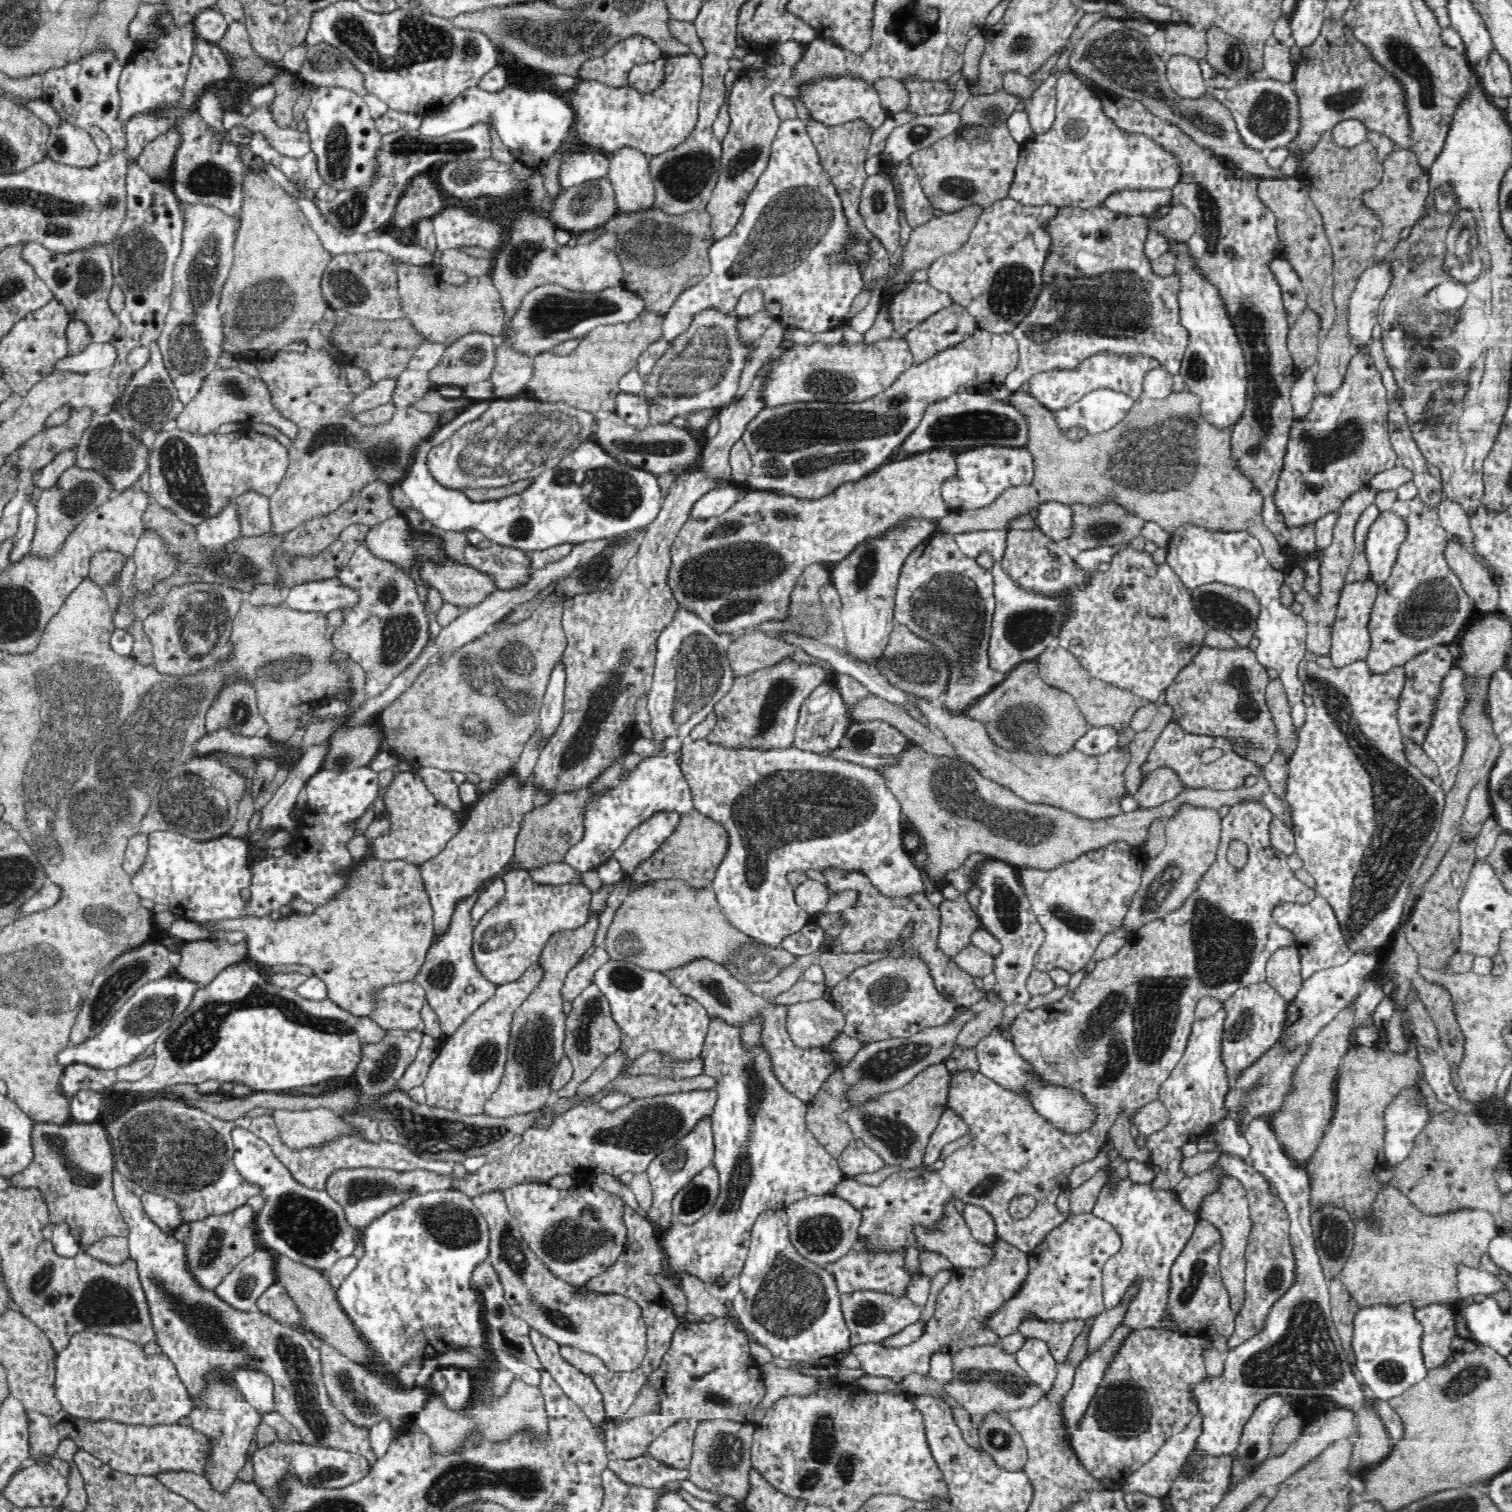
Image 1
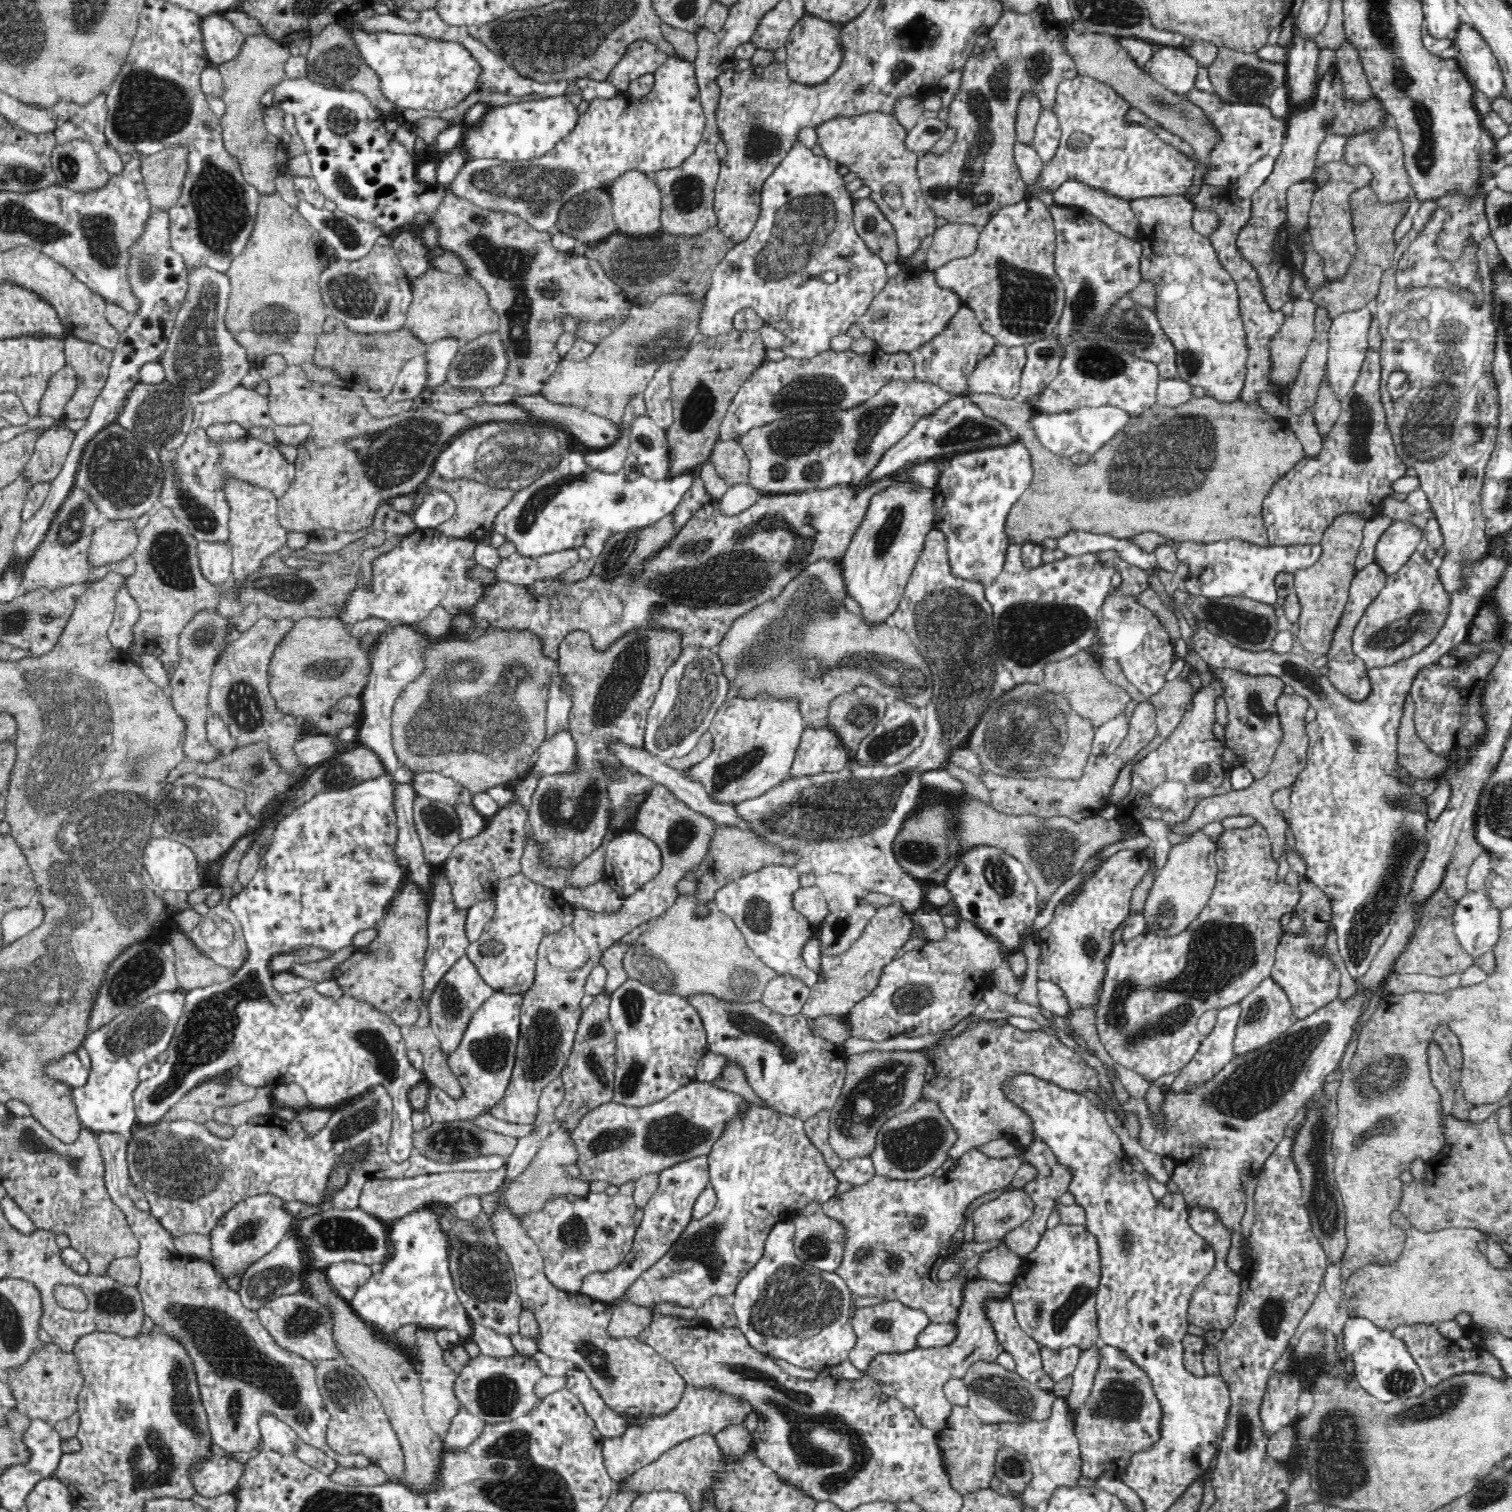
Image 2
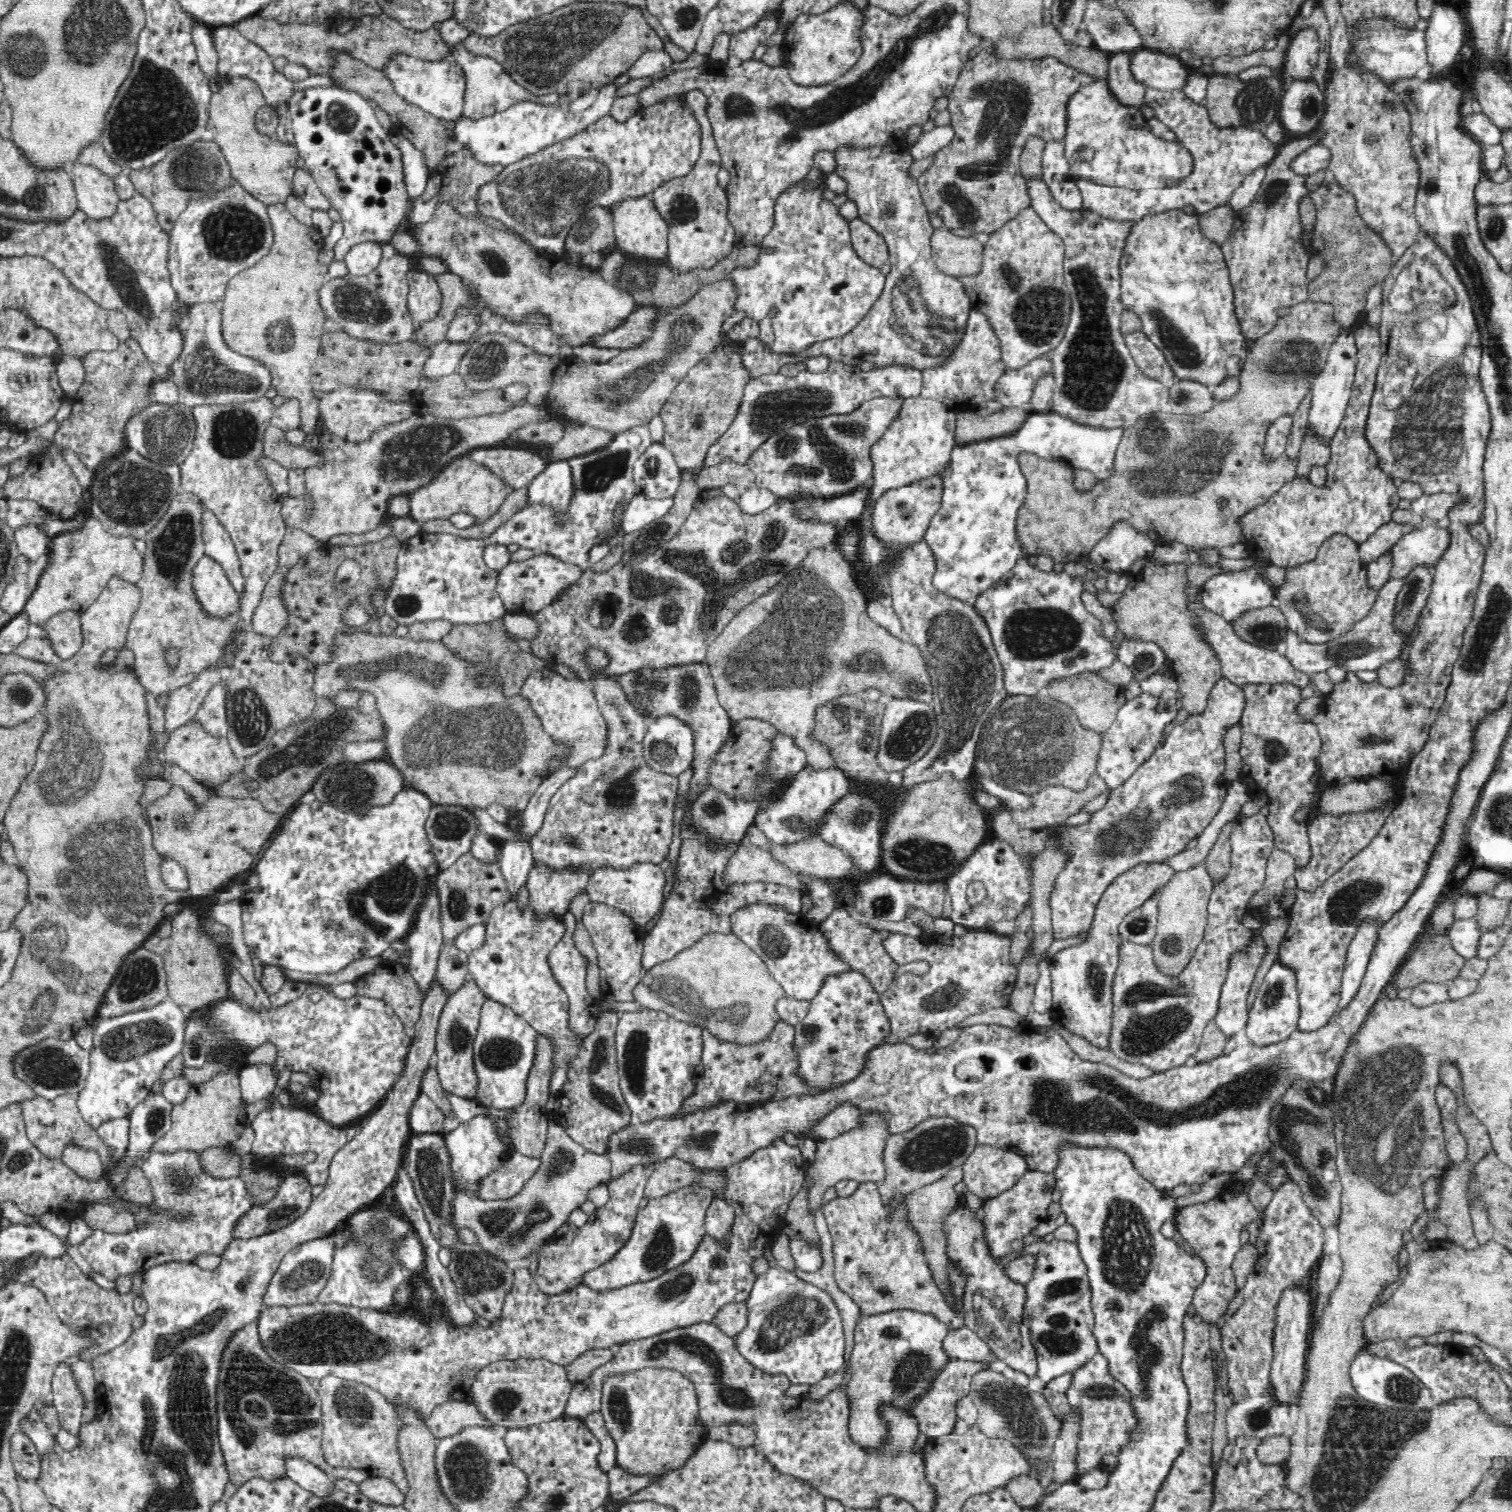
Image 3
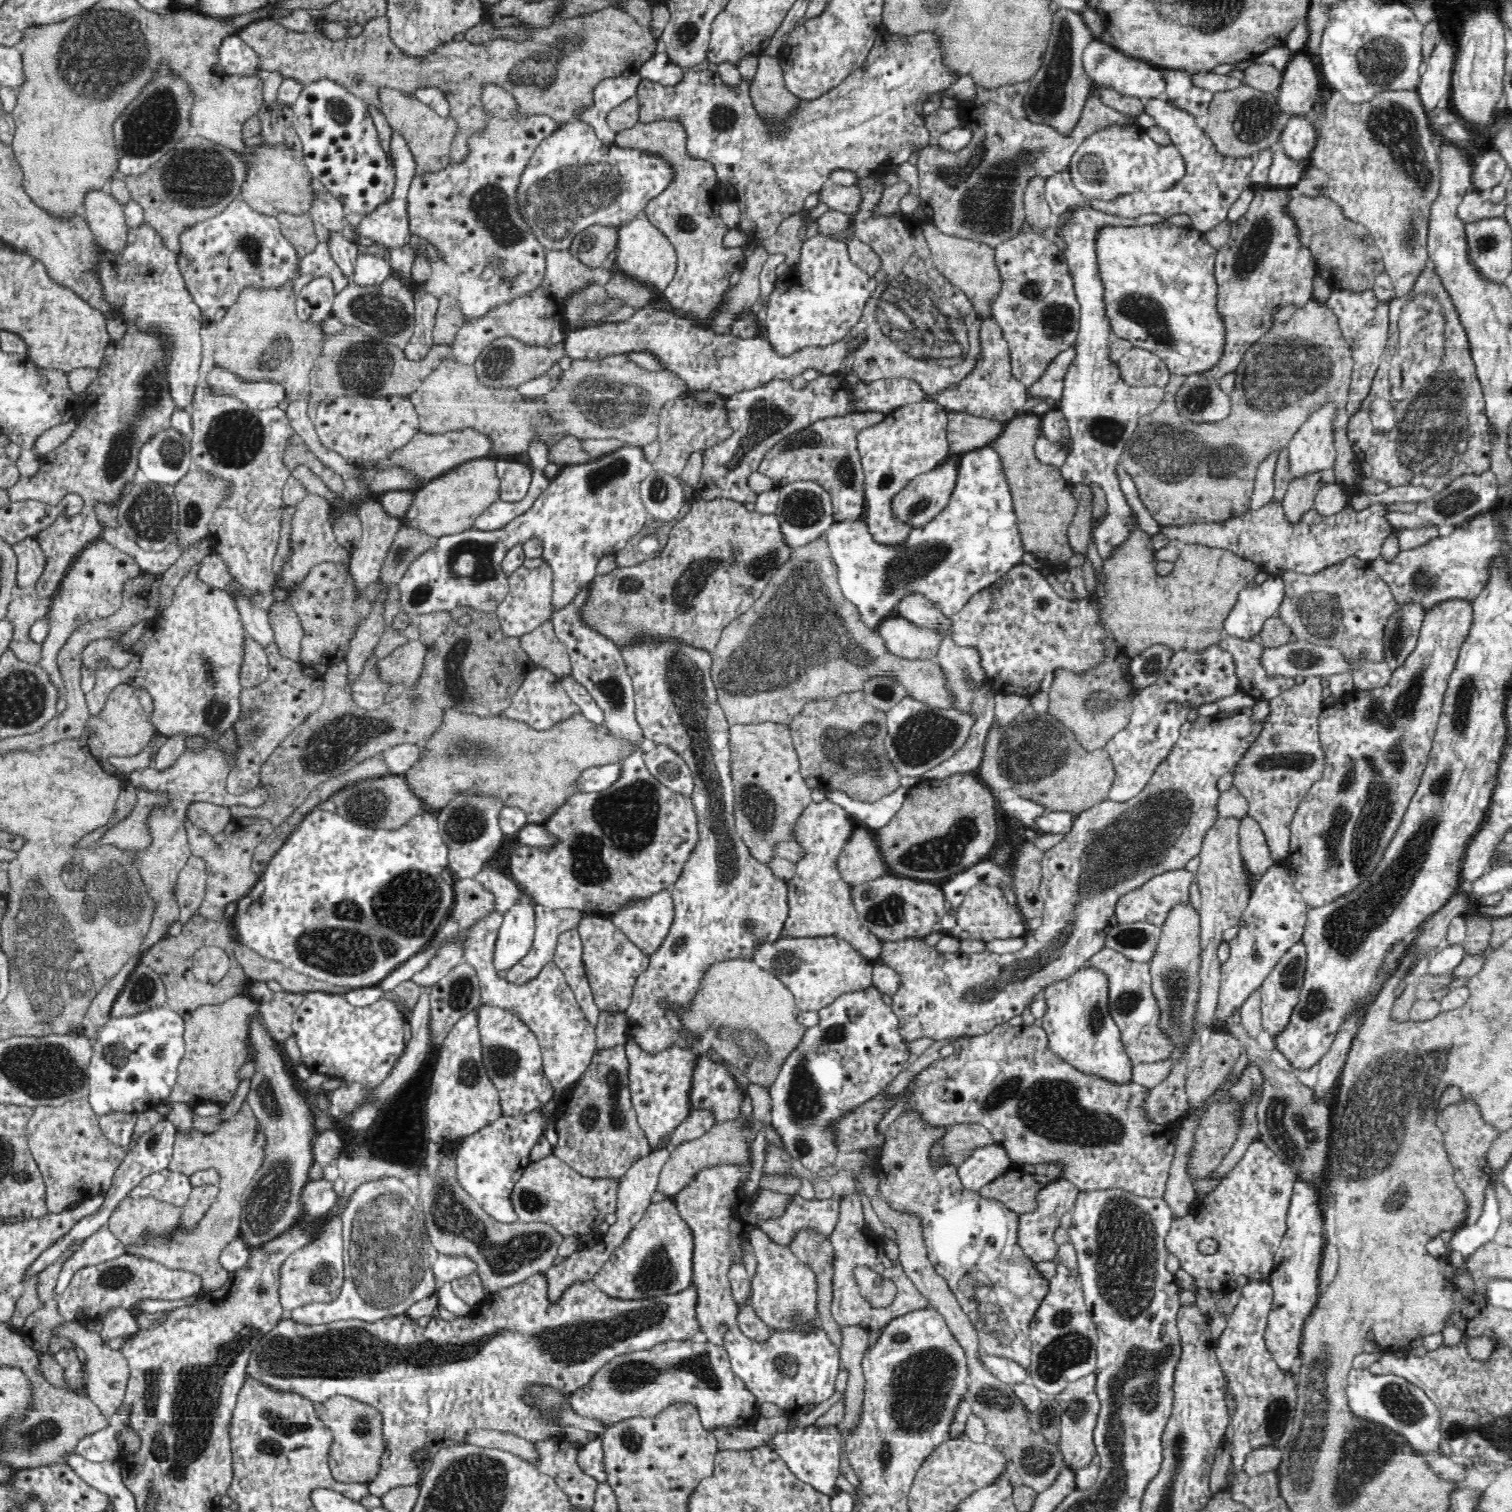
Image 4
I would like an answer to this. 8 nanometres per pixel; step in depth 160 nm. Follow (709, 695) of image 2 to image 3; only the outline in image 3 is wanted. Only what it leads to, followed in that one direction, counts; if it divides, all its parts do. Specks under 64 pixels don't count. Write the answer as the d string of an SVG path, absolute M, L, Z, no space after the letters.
M664 714L648 722L642 748L644 759L658 773L680 776L693 763L691 728L673 714Z

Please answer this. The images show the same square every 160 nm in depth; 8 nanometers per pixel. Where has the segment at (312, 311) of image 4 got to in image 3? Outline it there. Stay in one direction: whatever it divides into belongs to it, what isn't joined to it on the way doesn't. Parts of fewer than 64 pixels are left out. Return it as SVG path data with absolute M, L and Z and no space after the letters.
M316 86L295 92L287 102L291 113L292 130L299 156L304 160L305 170L314 178L322 194L336 208L343 222L343 236L335 244L334 259L343 260L346 252L358 242L384 243L398 231L400 224L412 212L412 199L405 188L405 171L401 149L391 141L388 133L378 123L368 99L355 91L335 86Z

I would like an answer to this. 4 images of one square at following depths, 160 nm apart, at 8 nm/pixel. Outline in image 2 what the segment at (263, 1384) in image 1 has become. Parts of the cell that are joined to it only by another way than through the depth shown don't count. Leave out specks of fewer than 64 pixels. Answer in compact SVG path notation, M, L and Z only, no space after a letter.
M262 1410L260 1418L258 1418L258 1428L264 1446L285 1453L285 1456L295 1456L299 1436L284 1421L273 1416L271 1412Z

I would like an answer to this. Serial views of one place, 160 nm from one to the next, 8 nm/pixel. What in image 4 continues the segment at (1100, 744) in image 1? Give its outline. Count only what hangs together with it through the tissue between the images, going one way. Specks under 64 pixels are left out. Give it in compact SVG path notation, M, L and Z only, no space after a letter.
M1218 643L1209 646L1202 654L1177 650L1159 679L1137 691L1130 722L1105 744L1115 769L1109 800L1122 802L1143 792L1160 761L1170 754L1178 740L1181 722L1190 710L1238 692L1238 675L1230 651L1224 651Z

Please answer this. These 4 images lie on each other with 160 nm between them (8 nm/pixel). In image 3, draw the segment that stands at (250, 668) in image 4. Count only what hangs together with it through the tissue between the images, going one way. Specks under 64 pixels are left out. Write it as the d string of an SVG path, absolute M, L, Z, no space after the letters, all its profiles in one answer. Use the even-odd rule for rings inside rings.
M181 490L171 500L162 520L150 528L144 538L145 565L140 581L136 582L140 589L140 606L130 620L124 648L134 652L134 671L141 685L152 691L153 696L186 686L196 680L204 668L218 664L222 648L238 623L234 614L224 618L209 616L194 596L192 570L205 555L202 512L203 504L199 497ZM168 649L178 649L180 653L176 668L165 662Z

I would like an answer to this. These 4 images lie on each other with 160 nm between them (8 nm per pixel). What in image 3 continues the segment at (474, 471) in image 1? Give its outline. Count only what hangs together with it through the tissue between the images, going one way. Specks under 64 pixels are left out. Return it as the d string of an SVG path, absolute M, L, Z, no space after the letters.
M513 438L495 445L470 449L466 453L462 453L458 459L469 460L469 462L474 462L475 466L482 466L483 470L490 471L495 478L502 479L506 486L511 487L512 490L518 490L518 488L526 486L530 480L532 482L539 472L550 466L551 462L548 462L550 447L536 446L536 444Z

